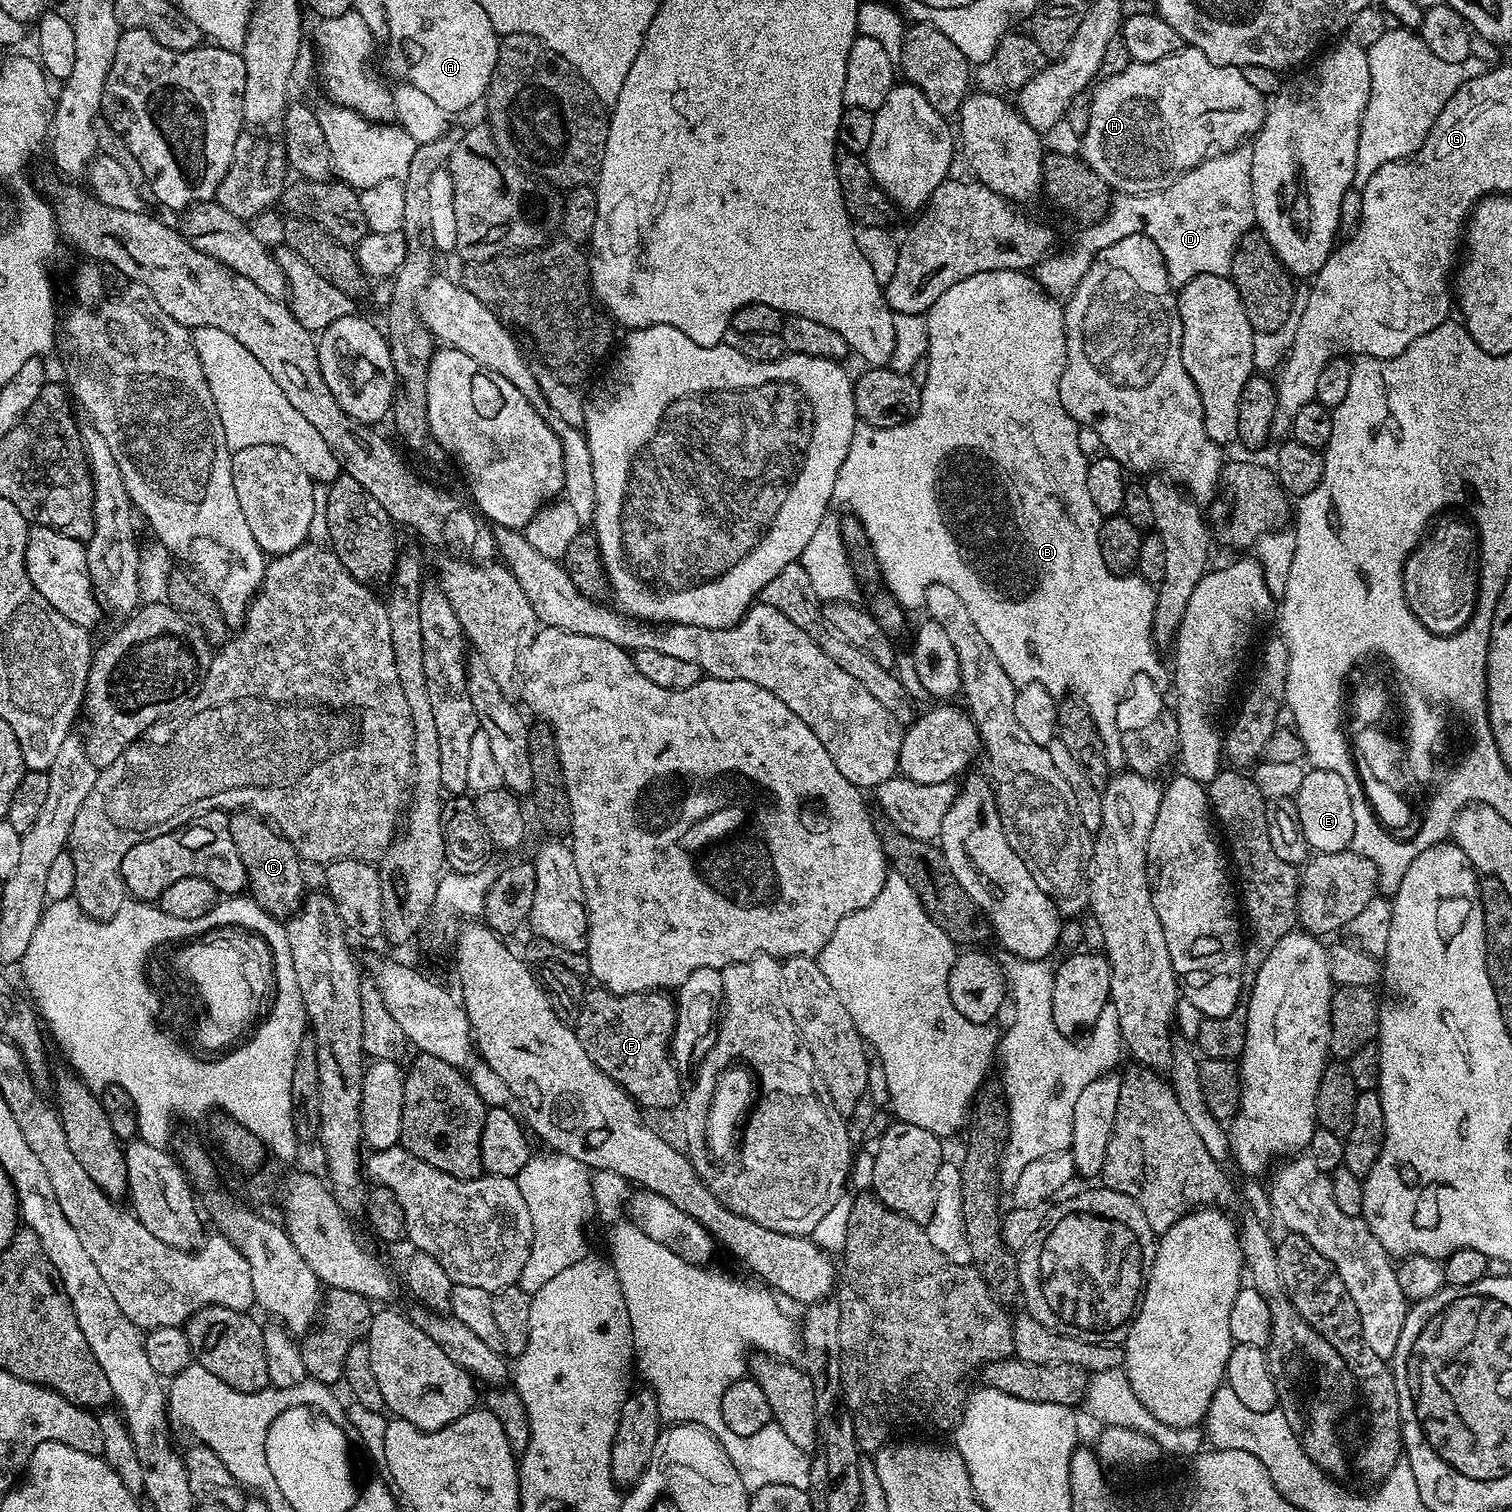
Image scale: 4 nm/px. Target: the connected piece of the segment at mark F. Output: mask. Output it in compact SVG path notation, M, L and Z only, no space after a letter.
M591 987L585 991L574 1027L590 1060L640 1107L646 1110L677 1109L683 1103L684 1085L680 1082L681 1073L671 1060L671 1033L662 1032L661 1024L652 1022L648 1015L656 1010L656 998L655 993L616 996L602 987Z

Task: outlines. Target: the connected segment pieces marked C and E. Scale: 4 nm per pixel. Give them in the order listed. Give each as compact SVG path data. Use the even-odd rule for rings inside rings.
M251 810L233 811L228 817L228 825L234 846L248 875L247 891L251 898L271 916L287 918L295 914L304 903L306 887L304 888L304 872L300 869L302 859L294 845L263 816L258 816Z
M1309 767L1302 778L1302 786L1298 786L1294 797L1294 815L1299 835L1316 854L1338 854L1352 848L1354 838L1354 810L1350 807L1350 792L1346 790L1346 780L1334 774L1334 770L1318 770Z

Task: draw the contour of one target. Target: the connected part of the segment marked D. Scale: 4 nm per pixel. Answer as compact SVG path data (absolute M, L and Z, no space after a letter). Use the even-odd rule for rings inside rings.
M1241 146L1230 152L1222 152L1218 156L1209 156L1201 164L1179 176L1170 186L1157 192L1145 192L1143 196L1117 195L1111 201L1111 208L1105 216L1096 224L1087 225L1083 229L1084 233L1073 242L1072 248L1066 249L1065 252L1057 251L1055 254L1050 254L1041 264L1037 264L1034 278L1053 300L1067 301L1091 266L1092 259L1101 250L1139 232L1149 236L1158 246L1168 271L1168 281L1174 286L1182 286L1198 274L1228 276L1232 271L1232 255L1238 242L1246 233L1253 231L1255 222L1256 215L1252 201L1252 150L1251 147Z

